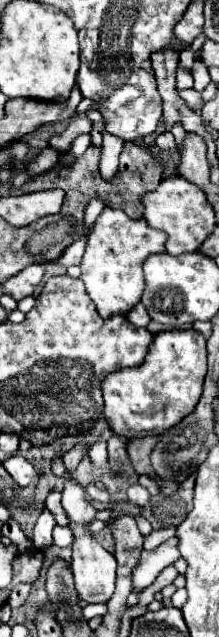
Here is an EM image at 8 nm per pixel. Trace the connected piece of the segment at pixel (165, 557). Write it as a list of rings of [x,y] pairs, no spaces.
[[[172,537],[168,541],[164,541],[160,547],[152,549],[152,551],[142,551],[138,565],[134,567],[134,575],[132,575],[132,585],[138,589],[146,589],[148,585],[154,583],[154,579],[158,577],[158,573],[172,565],[176,559],[180,559],[180,551],[178,551],[178,539]]]

